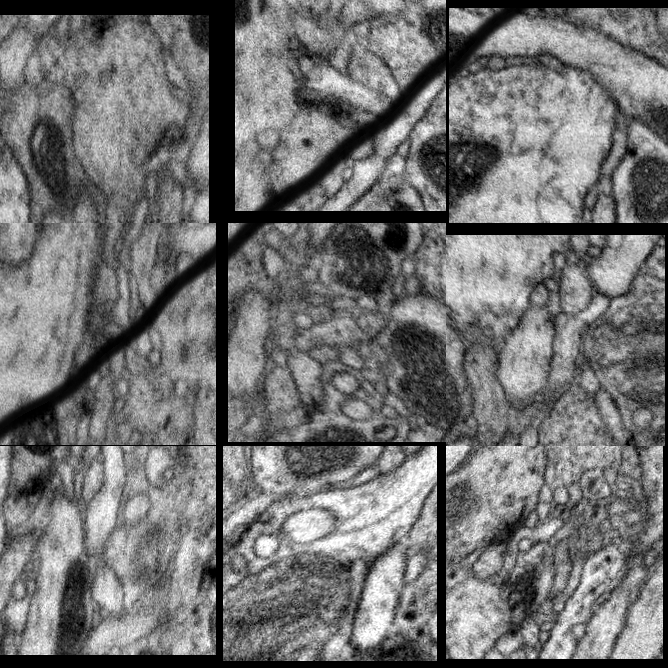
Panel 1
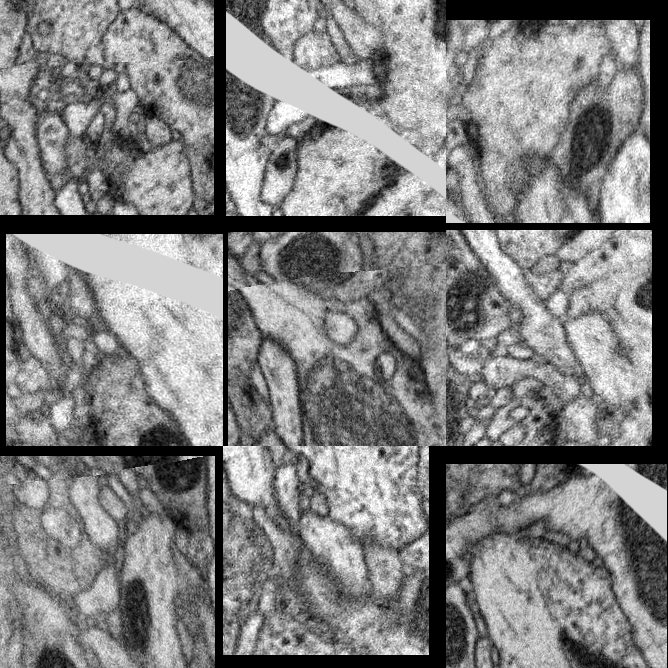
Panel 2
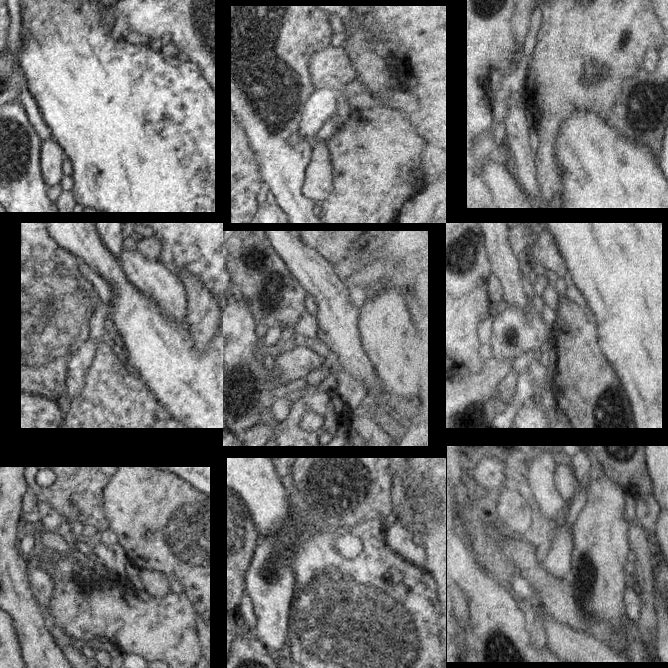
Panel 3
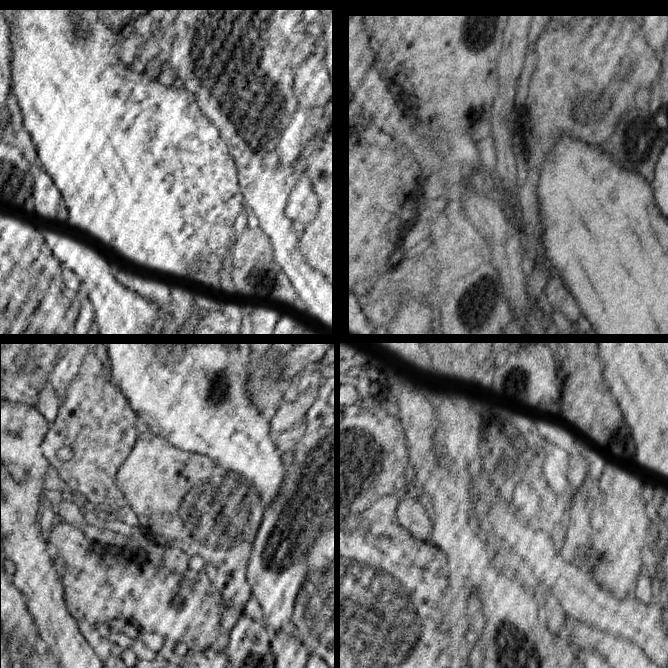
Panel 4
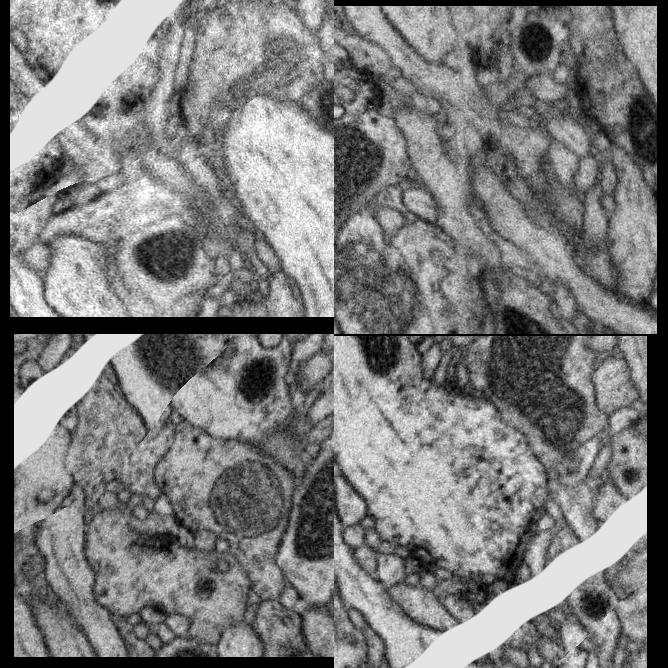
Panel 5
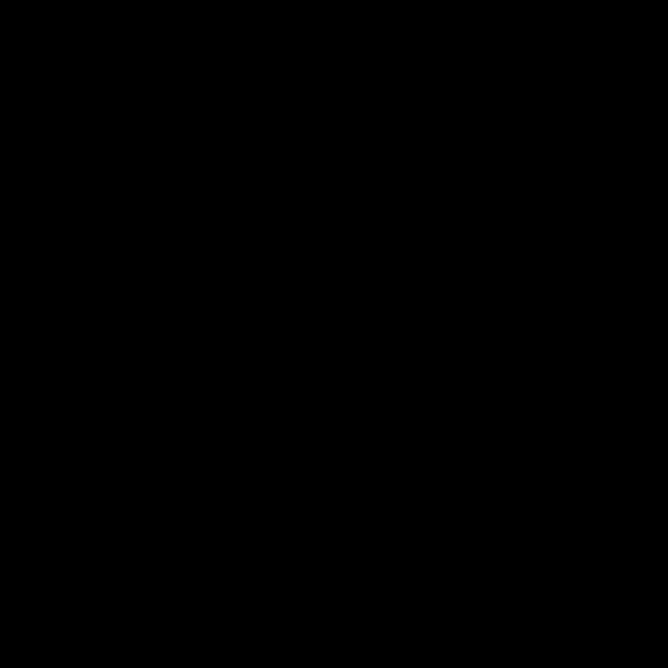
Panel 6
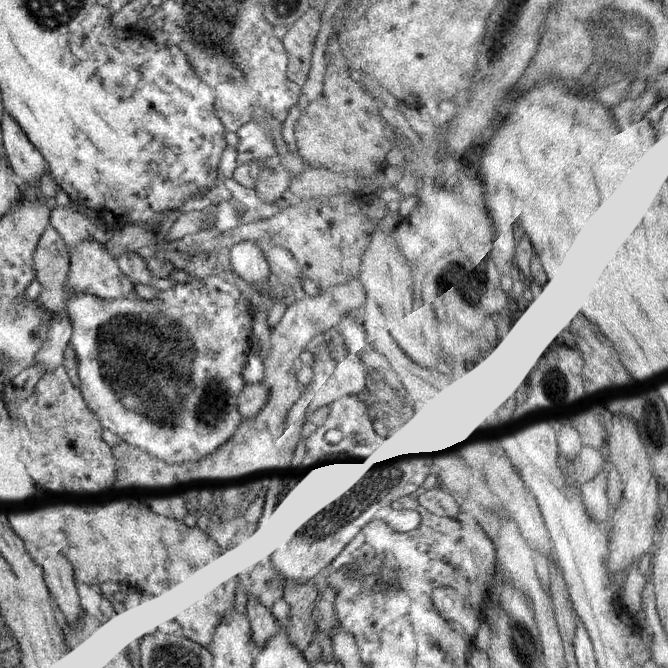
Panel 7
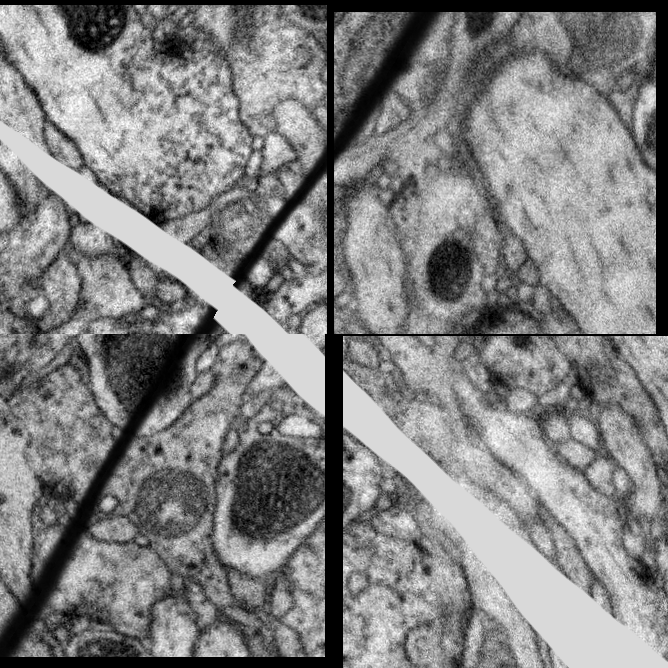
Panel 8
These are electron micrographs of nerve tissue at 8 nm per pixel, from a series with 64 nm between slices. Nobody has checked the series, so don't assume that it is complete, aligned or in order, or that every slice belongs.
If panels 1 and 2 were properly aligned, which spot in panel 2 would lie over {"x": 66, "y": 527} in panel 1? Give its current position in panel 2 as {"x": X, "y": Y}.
{"x": 145, "y": 555}

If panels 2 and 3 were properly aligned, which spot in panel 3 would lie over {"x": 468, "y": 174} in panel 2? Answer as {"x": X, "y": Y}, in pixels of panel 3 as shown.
{"x": 524, "y": 147}

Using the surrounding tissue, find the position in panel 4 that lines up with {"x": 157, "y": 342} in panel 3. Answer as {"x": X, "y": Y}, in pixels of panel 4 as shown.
{"x": 144, "y": 353}

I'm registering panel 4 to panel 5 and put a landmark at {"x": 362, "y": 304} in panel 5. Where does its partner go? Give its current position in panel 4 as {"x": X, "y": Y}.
{"x": 352, "y": 631}

